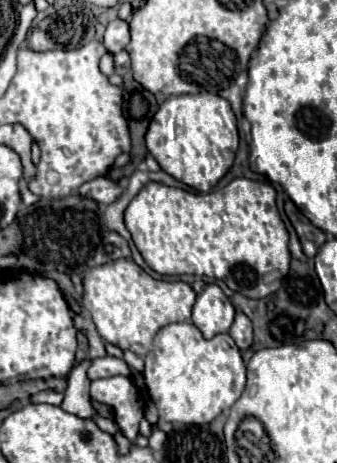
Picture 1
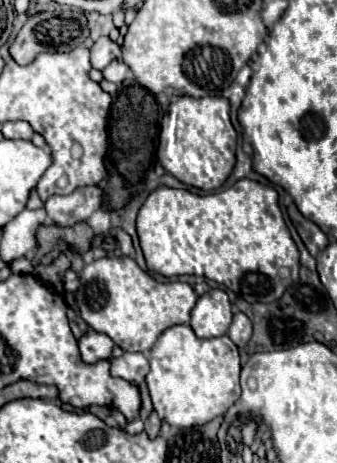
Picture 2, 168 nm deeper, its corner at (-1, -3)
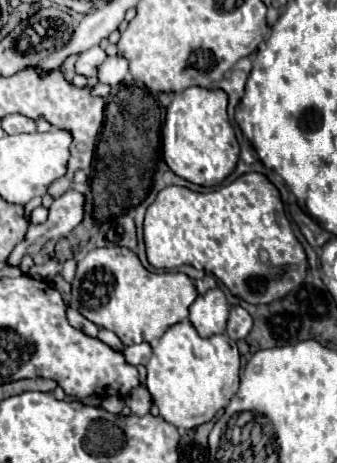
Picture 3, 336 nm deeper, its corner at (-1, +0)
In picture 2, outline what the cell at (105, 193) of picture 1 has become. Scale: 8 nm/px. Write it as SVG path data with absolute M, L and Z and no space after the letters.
M80 187L70 195L54 195L44 207L50 221L60 227L72 227L74 223L86 221L102 205L102 191L98 187Z

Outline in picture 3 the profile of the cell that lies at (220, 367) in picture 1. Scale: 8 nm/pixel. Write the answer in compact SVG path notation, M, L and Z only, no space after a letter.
M186 320L170 326L170 330L152 344L152 350L152 358L146 366L146 386L154 404L160 408L160 416L176 428L196 428L212 420L238 392L240 354L226 334L200 338L192 322Z

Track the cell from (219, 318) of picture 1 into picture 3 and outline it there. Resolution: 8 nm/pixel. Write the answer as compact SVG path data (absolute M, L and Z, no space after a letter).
M212 288L194 300L190 306L190 322L202 338L226 332L230 304L220 288Z

